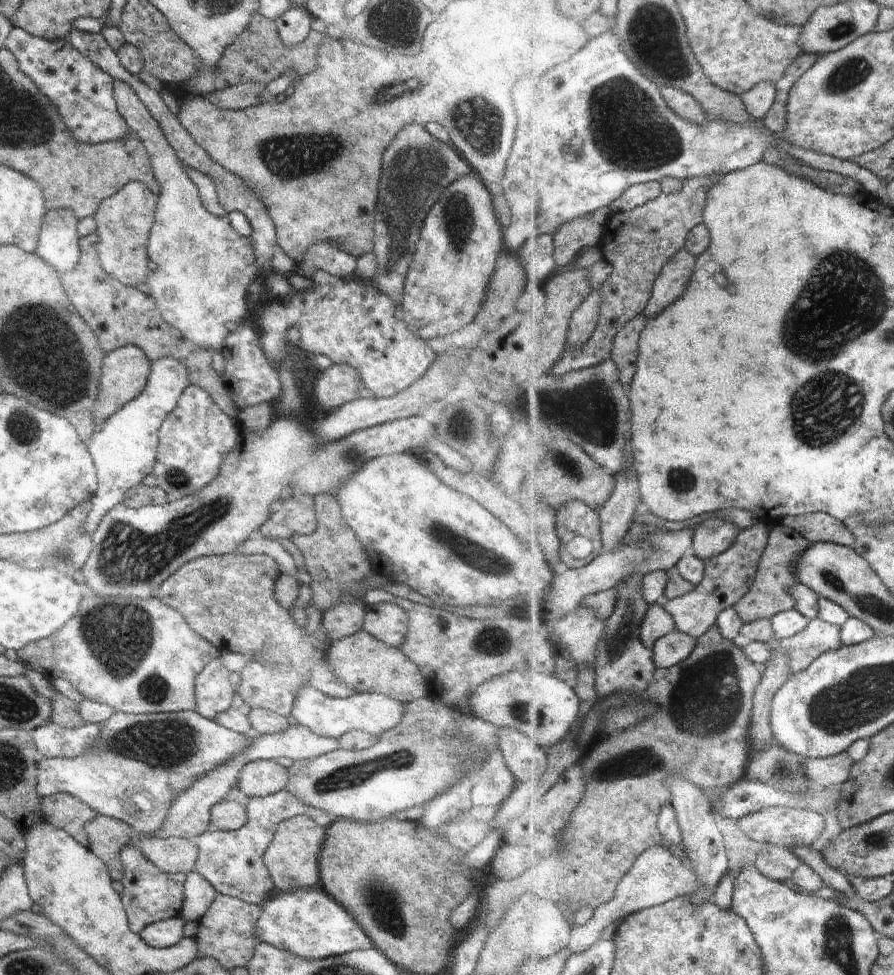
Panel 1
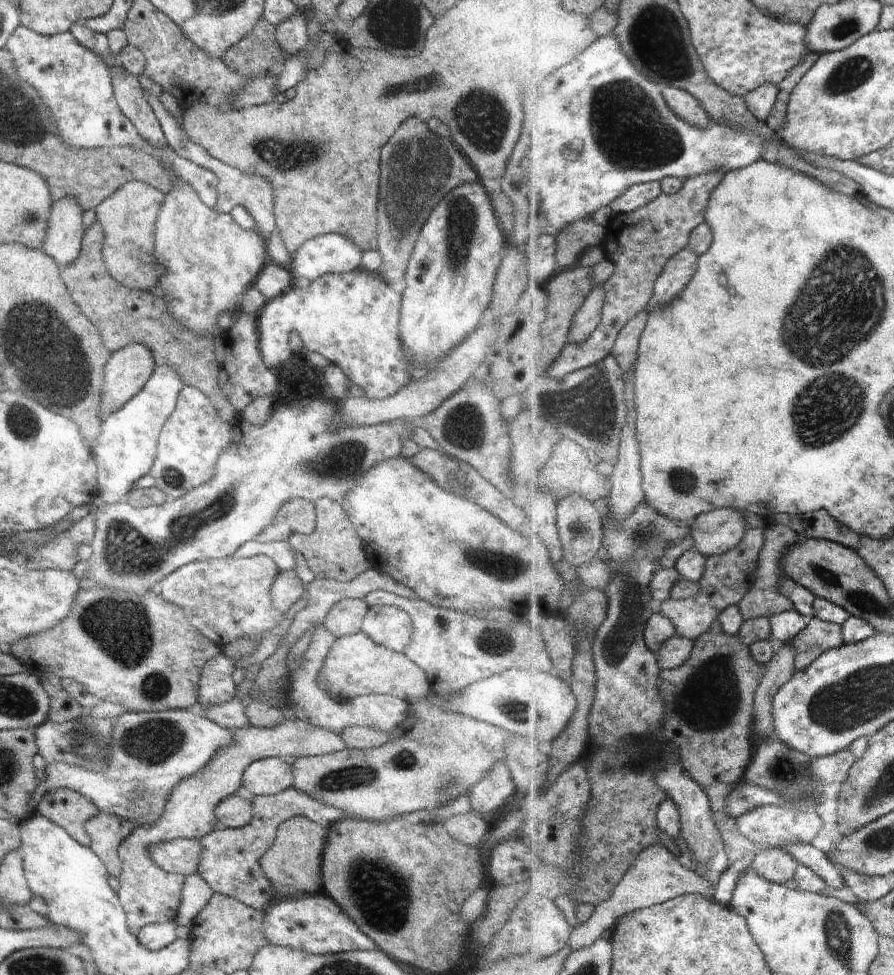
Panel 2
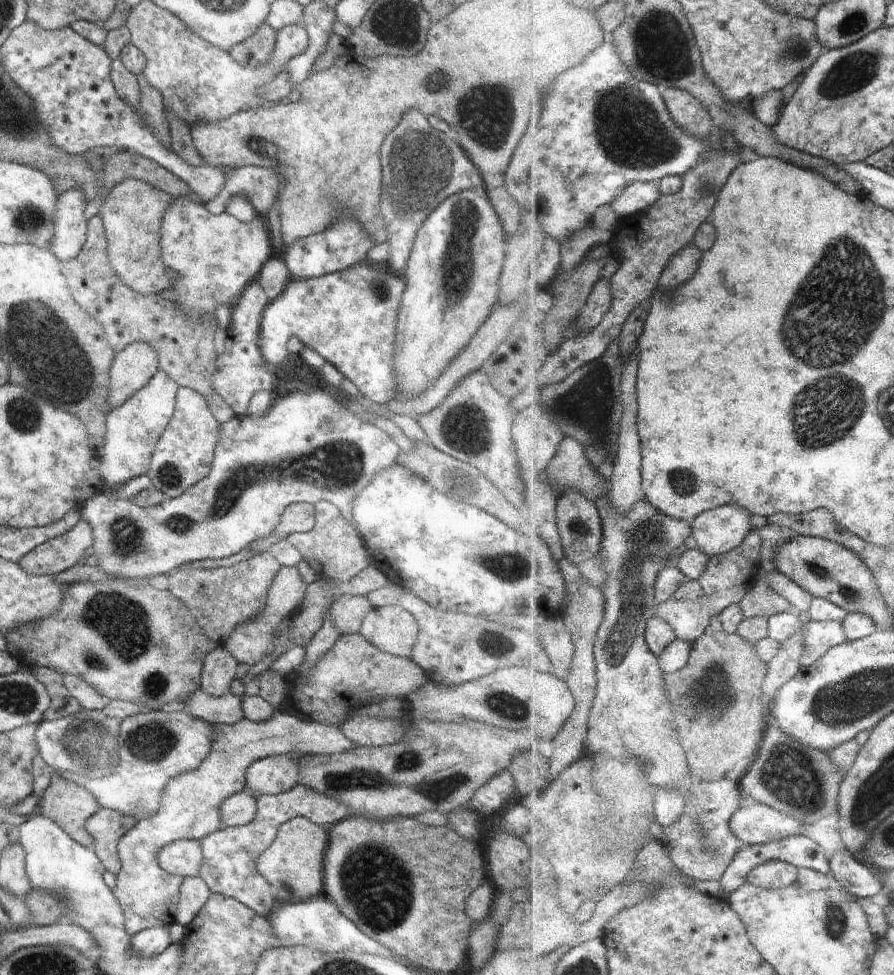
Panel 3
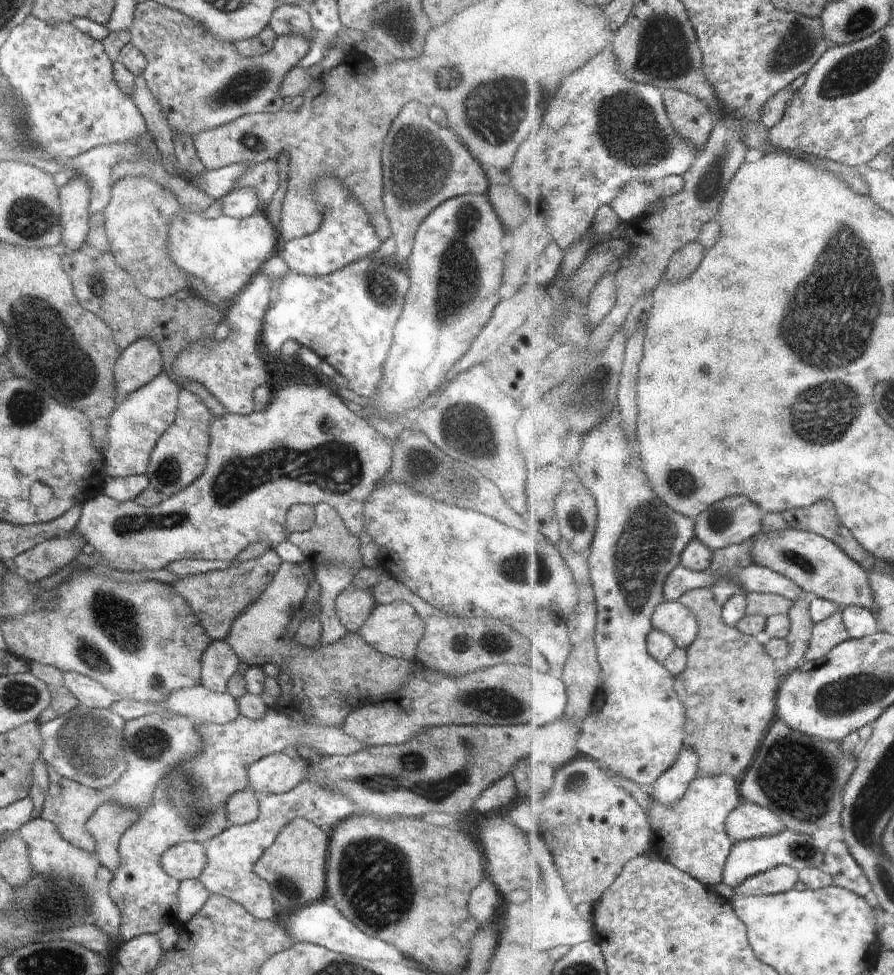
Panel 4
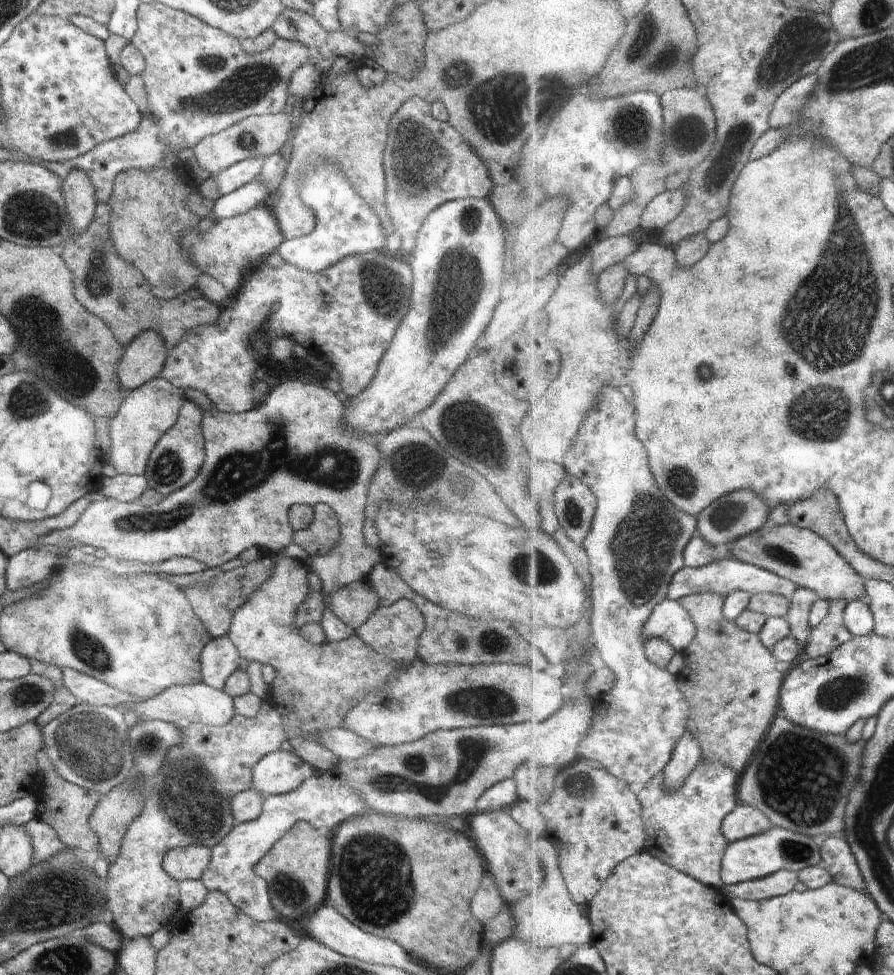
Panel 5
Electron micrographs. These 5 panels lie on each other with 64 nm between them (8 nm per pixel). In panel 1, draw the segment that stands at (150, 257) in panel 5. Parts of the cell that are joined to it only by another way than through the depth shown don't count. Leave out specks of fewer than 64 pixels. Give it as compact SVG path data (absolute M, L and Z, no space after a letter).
M140 181L127 182L118 192L105 198L93 218L98 232L98 256L102 268L124 286L146 284L148 274L148 237L154 226L158 195Z

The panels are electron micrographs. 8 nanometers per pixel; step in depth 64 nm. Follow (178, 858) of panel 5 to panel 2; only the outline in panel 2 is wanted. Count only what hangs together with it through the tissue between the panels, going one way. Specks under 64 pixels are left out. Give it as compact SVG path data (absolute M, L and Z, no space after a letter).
M172 839L150 846L150 858L167 873L189 877L197 873L201 846L198 839Z

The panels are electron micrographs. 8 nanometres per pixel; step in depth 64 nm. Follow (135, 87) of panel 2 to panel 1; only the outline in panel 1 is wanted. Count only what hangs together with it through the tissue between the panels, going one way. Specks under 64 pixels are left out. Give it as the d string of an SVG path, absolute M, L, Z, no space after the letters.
M113 80L114 96L118 112L124 118L129 128L138 134L145 149L150 156L150 164L154 170L154 178L158 180L162 192L158 195L158 204L154 213L154 226L148 237L148 257L158 268L148 274L146 286L150 288L149 296L154 298L154 308L158 310L160 318L166 320L168 326L178 330L184 338L194 342L198 348L216 352L225 346L225 338L228 336L228 322L240 323L248 316L248 303L246 294L248 285L258 276L258 262L256 252L252 248L252 240L241 236L230 224L228 216L214 216L202 206L198 188L190 180L183 162L176 156L160 128L156 118L148 112L144 102L124 82Z

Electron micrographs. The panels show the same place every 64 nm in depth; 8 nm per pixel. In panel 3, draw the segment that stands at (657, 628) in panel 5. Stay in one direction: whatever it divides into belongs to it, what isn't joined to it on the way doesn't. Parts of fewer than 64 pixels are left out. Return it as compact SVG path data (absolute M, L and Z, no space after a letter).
M757 528L737 549L712 557L709 569L706 570L700 580L704 590L706 590L706 594L704 594L700 603L672 598L661 604L656 618L668 622L680 640L696 643L704 636L706 628L708 628L710 620L714 616L722 614L723 610L732 606L734 602L741 602L749 593L754 586L754 582L756 582L754 572L760 571L763 566L762 555L763 540L760 528Z

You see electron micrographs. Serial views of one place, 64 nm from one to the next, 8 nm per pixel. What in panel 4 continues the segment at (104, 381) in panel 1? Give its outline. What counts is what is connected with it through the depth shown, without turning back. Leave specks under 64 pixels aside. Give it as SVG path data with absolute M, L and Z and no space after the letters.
M138 338L127 346L114 365L114 388L118 399L152 382L163 372L162 354L150 338Z

